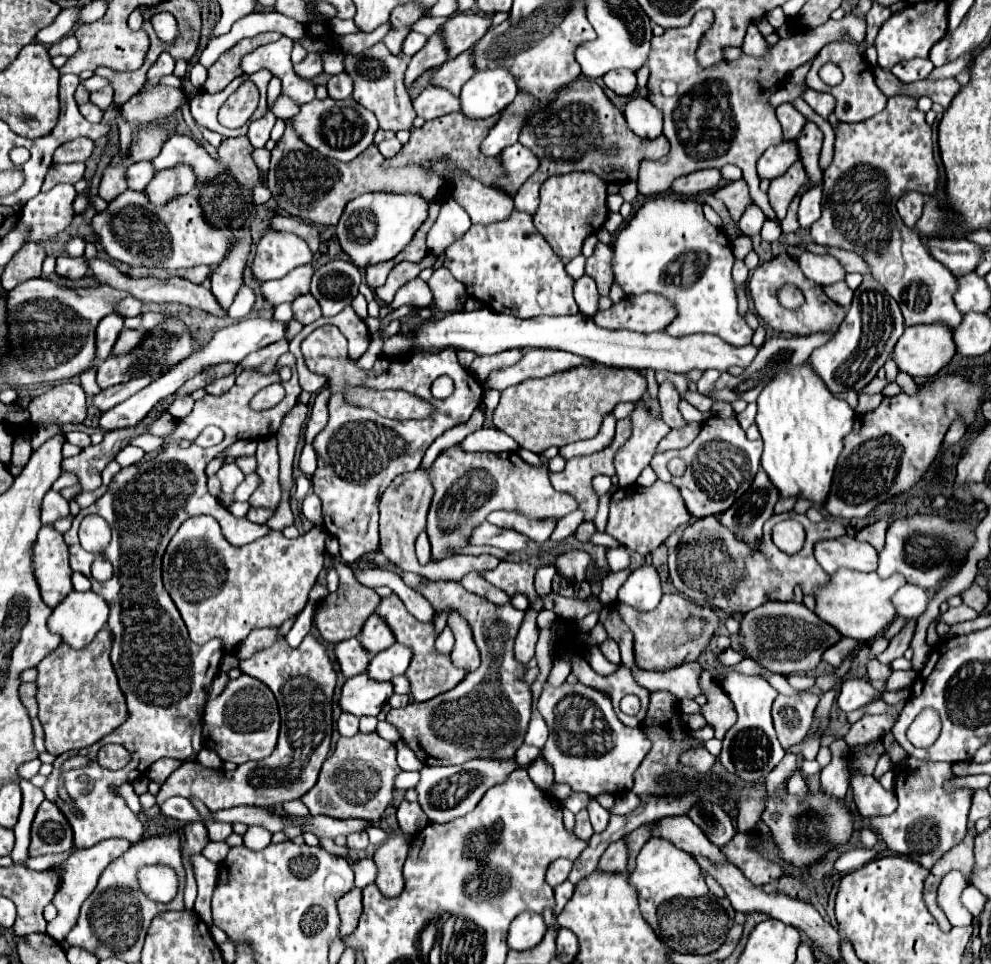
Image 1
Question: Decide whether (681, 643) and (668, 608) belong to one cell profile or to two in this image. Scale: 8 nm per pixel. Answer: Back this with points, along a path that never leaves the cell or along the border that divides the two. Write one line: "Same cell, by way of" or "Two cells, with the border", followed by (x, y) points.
Same cell, by way of (677, 625)

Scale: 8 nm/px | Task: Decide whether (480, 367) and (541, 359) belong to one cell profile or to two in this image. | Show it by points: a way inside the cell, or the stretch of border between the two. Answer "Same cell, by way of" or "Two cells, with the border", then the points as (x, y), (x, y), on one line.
Two cells, with the border (482, 381), (485, 381), (493, 370), (506, 368), (519, 362), (523, 352)

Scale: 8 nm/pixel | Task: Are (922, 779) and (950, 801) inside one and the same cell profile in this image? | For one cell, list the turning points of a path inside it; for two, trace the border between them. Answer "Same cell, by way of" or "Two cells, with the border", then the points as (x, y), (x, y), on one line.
Same cell, by way of (937, 791)

